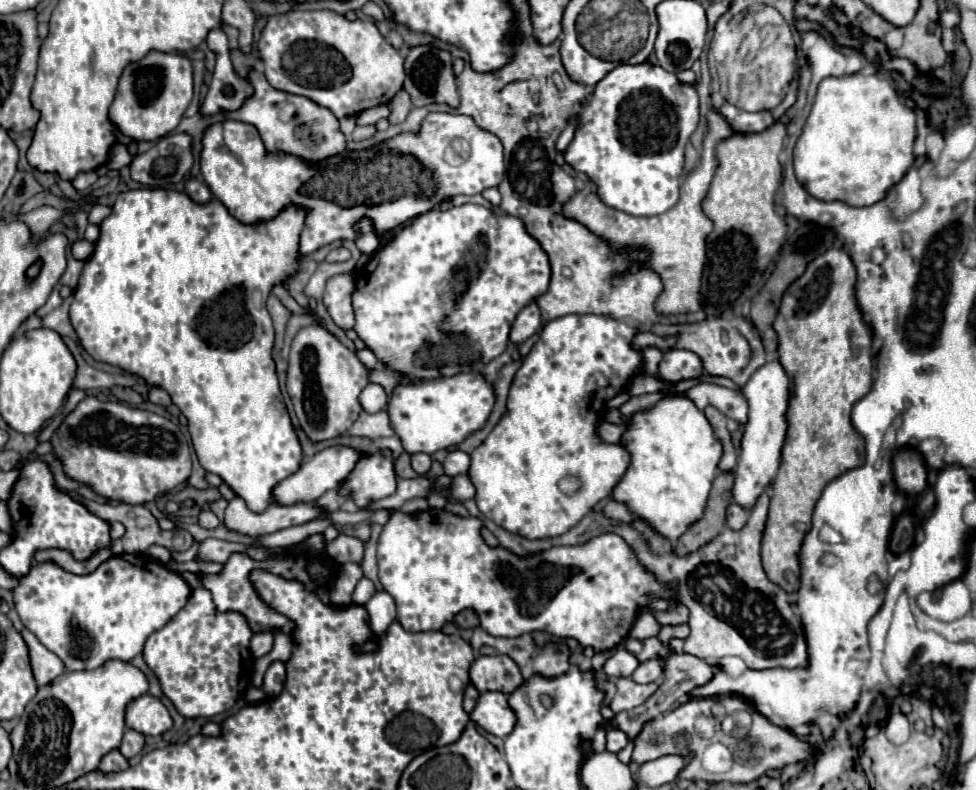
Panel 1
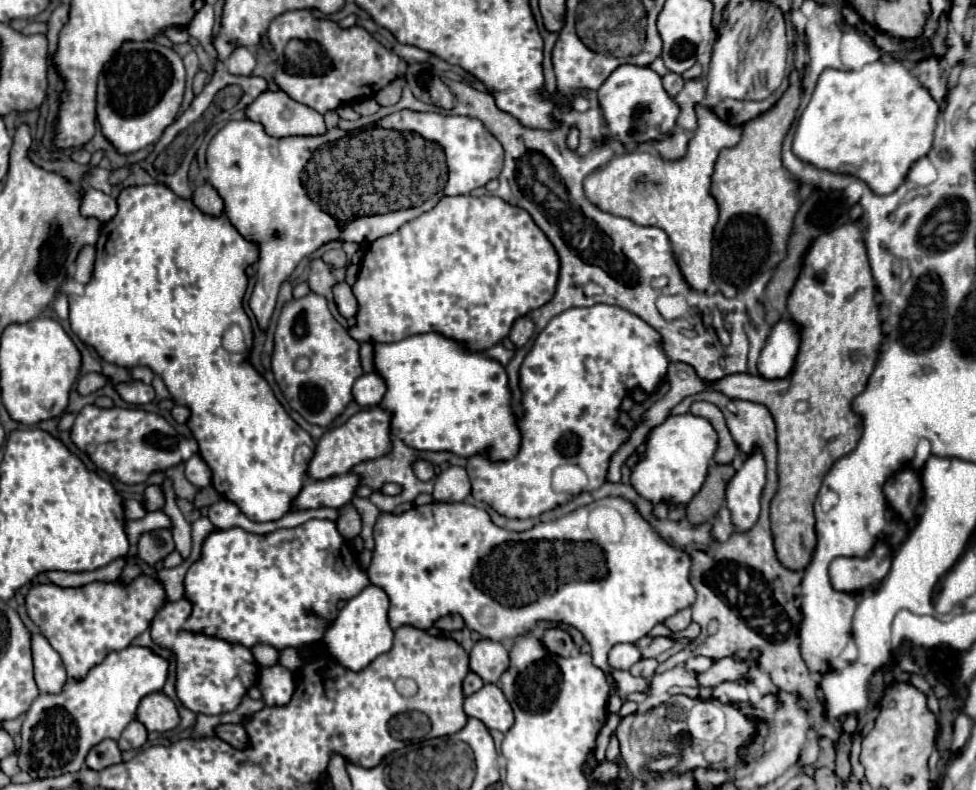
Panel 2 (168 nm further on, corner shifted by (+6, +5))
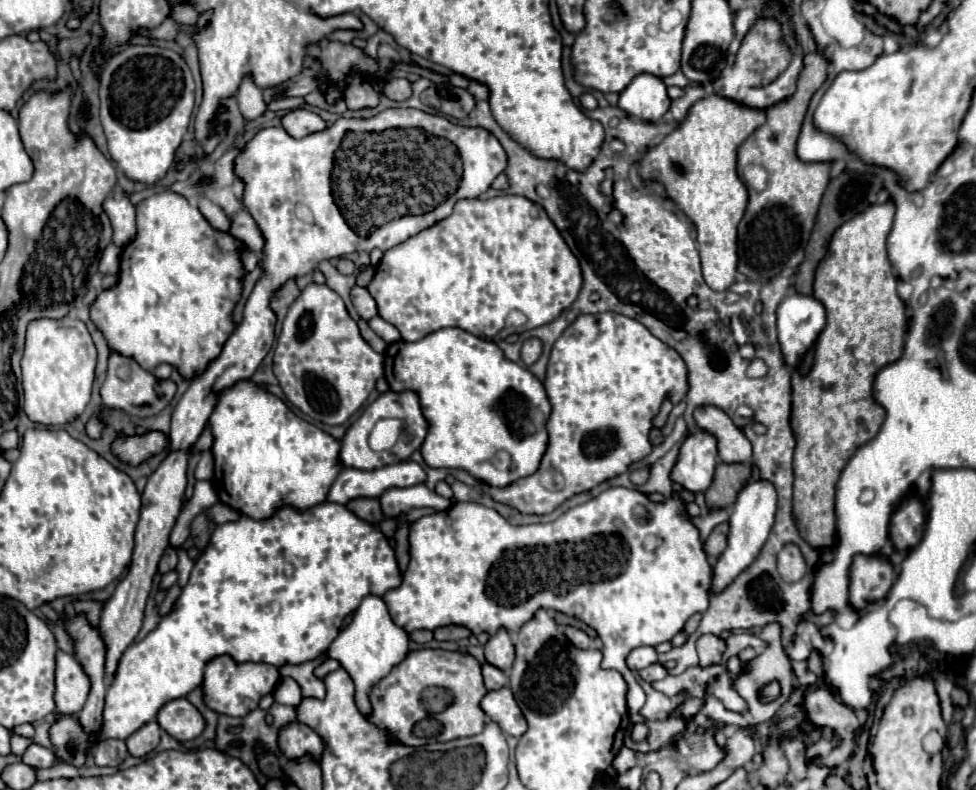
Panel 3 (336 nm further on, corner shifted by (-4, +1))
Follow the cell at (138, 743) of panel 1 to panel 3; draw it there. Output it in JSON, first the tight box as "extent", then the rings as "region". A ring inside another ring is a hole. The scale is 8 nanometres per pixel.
{"extent":[126,721,160,757],"region":[[[156,721],[146,723],[126,739],[128,753],[132,757],[146,757],[150,751],[158,747],[158,743],[160,743],[160,725]]]}

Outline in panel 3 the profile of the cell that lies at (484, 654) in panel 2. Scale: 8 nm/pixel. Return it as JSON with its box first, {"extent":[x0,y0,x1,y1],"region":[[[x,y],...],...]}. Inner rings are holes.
{"extent":[484,627,514,673],"region":[[[504,627],[498,629],[498,633],[488,639],[488,643],[484,645],[484,655],[486,655],[486,661],[492,663],[494,667],[506,673],[510,671],[514,663],[514,643],[510,633]]]}

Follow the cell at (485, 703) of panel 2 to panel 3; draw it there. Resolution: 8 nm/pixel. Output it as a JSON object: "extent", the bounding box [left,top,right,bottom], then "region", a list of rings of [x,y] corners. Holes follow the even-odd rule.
{"extent":[482,687,528,737],"region":[[[510,687],[488,691],[486,697],[482,699],[482,709],[508,735],[522,737],[528,729],[528,723],[522,715],[518,703],[514,701],[514,695],[512,695]]]}

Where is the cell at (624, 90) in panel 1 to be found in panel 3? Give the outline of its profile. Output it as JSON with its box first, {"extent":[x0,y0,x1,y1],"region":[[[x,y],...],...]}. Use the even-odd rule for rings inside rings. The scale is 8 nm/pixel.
{"extent":[618,73,670,121],"region":[[[642,73],[622,93],[618,107],[642,121],[658,121],[670,107],[662,79]]]}

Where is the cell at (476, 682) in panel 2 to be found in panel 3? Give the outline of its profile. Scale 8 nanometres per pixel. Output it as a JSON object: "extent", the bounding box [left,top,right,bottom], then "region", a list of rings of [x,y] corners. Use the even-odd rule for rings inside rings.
{"extent":[482,663,508,691],"region":[[[490,663],[482,665],[482,673],[484,673],[484,685],[488,691],[502,689],[508,683],[508,675],[504,671],[498,671],[498,667],[490,667]]]}

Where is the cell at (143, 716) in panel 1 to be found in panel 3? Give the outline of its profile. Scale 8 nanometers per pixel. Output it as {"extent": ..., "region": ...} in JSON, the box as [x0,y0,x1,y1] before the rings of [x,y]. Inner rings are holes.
{"extent":[158,699,206,741],"region":[[[174,699],[160,709],[158,725],[174,739],[190,741],[204,731],[206,721],[188,699]]]}

